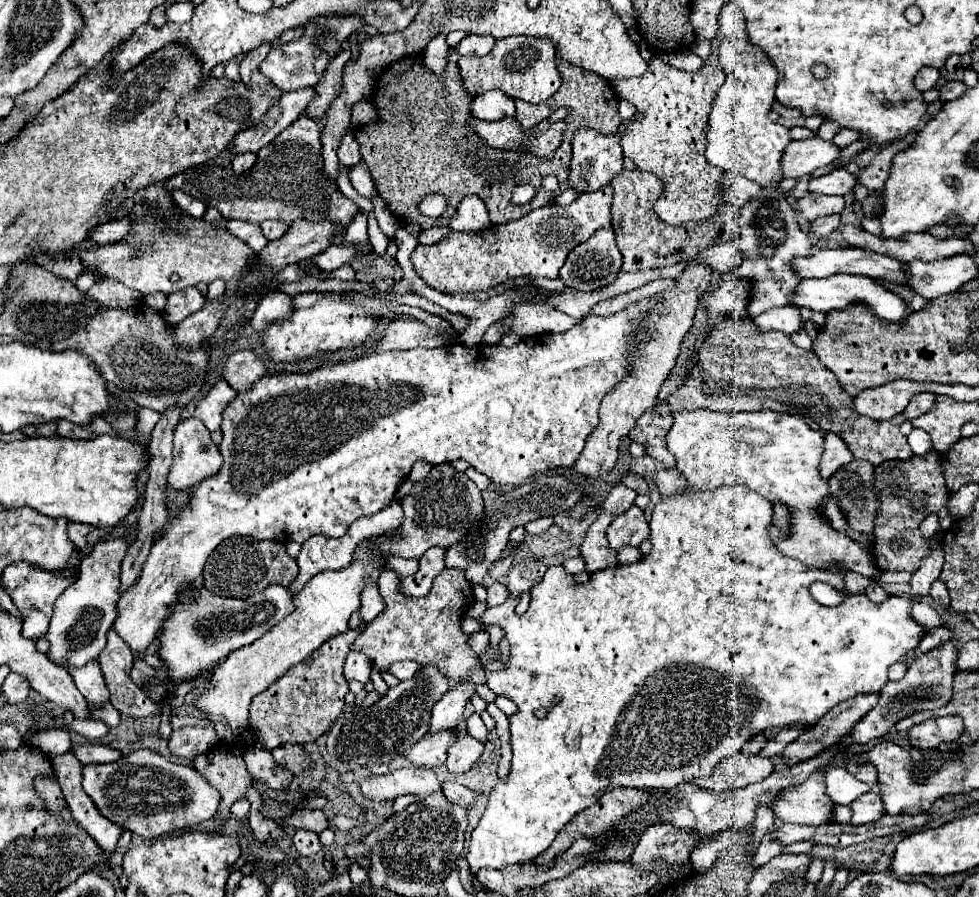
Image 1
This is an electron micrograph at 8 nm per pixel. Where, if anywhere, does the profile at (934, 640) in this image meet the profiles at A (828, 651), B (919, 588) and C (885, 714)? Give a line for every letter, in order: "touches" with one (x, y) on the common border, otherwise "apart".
A: touches (919, 641)
B: apart
C: touches (936, 647)

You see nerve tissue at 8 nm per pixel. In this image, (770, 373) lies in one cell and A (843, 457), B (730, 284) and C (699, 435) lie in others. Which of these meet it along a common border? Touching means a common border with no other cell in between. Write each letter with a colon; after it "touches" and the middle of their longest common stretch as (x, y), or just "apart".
A: touches (843, 441)
B: touches (728, 315)
C: touches (693, 410)

